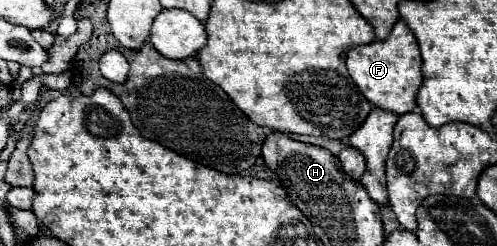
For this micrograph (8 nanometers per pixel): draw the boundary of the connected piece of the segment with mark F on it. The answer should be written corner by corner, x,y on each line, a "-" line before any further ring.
402,19
394,25
386,41
374,41
370,45
358,45
350,49
346,65
350,77
374,107
388,109
396,115
404,115
416,109
416,95
422,87
422,57
414,33

